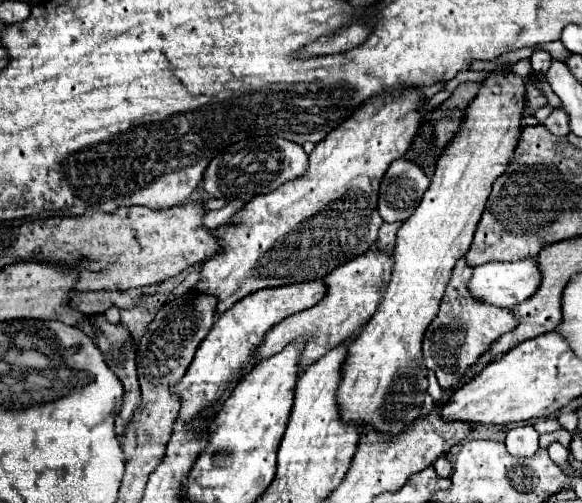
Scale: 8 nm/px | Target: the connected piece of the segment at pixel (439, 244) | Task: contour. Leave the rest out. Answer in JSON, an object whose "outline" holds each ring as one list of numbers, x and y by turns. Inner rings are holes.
{"outline":[[509,67,489,71,481,81,477,97,469,103,461,133,441,153,423,201,397,231,395,267,377,311,353,339,353,345,349,345,341,389,337,389,343,421,359,425,359,429,371,427,377,433,381,431,383,437,393,437,421,415,429,385,421,353,423,335,439,313,453,265,469,251,493,181,513,161,523,129,523,107,525,79,511,73]]}

